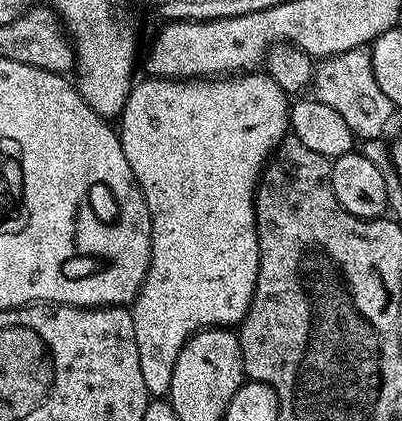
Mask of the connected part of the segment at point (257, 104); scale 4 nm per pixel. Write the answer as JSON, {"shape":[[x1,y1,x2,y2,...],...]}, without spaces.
{"shape":[[250,71,216,79,170,79,150,76,148,80,138,80,129,92,125,110,121,112,119,118,119,136,123,155,127,155,127,163,131,163,131,171,143,191,143,199,151,215,151,259,147,267,147,275,141,284,141,292,131,302,131,312,135,323,135,339,139,351,139,369,143,371,143,383,147,383,147,391,150,395,161,399,168,394,171,387,171,375,179,351,192,334,214,327,240,326,241,320,247,315,259,275,259,243,253,195,266,161,272,157,274,149,287,136,291,101,283,91,283,87,279,87,279,83,275,83,275,79,271,79,264,71]]}

